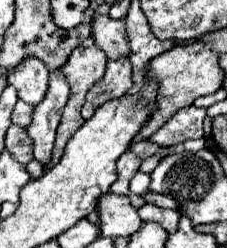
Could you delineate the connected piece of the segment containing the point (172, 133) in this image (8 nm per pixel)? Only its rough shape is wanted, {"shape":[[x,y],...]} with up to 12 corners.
{"shape":[[206,109],[178,111],[150,139],[170,147],[204,137]]}

